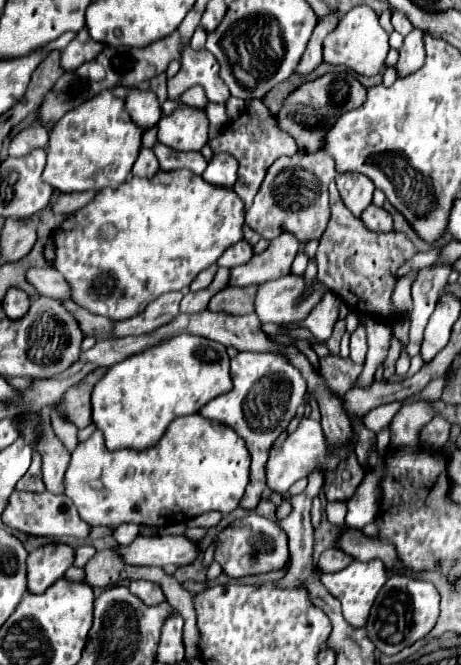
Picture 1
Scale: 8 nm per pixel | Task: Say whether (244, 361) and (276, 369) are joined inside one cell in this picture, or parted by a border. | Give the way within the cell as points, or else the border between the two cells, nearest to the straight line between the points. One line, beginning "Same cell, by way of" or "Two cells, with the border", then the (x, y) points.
Same cell, by way of (276, 361)

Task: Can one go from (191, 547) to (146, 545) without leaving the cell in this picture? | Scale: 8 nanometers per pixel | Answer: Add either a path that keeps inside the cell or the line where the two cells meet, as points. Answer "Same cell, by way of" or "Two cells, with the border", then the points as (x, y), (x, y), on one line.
Same cell, by way of (165, 547)

